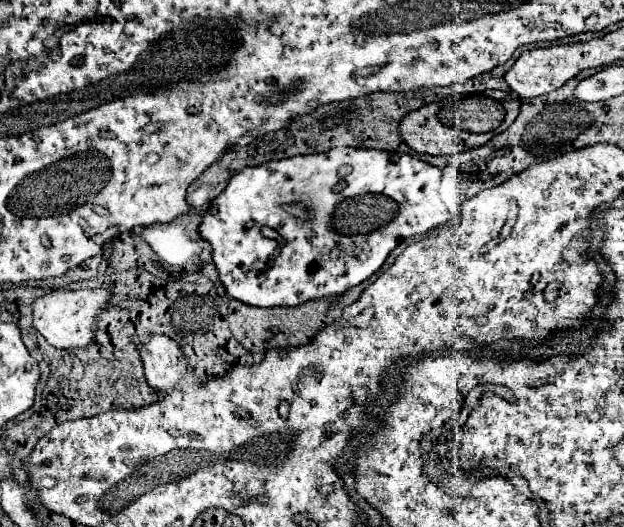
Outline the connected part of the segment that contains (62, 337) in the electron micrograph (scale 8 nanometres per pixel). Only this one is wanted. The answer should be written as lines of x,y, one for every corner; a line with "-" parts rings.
85,288
85,290
55,290
33,302
33,326
55,348
71,350
85,348
97,330
99,312
109,306
113,292
109,288

